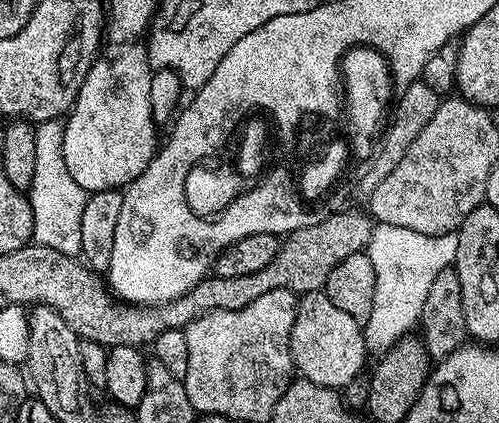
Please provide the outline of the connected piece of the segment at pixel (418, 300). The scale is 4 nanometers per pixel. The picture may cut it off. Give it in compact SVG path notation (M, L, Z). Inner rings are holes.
M375 224L370 242L366 244L365 253L372 259L372 268L376 270L376 295L372 299L372 315L362 325L362 334L366 340L367 354L379 352L378 345L389 347L411 332L419 324L424 311L424 299L428 299L428 290L440 271L451 268L456 259L457 232L436 235L420 235L420 231L408 231L408 227L392 227Z

